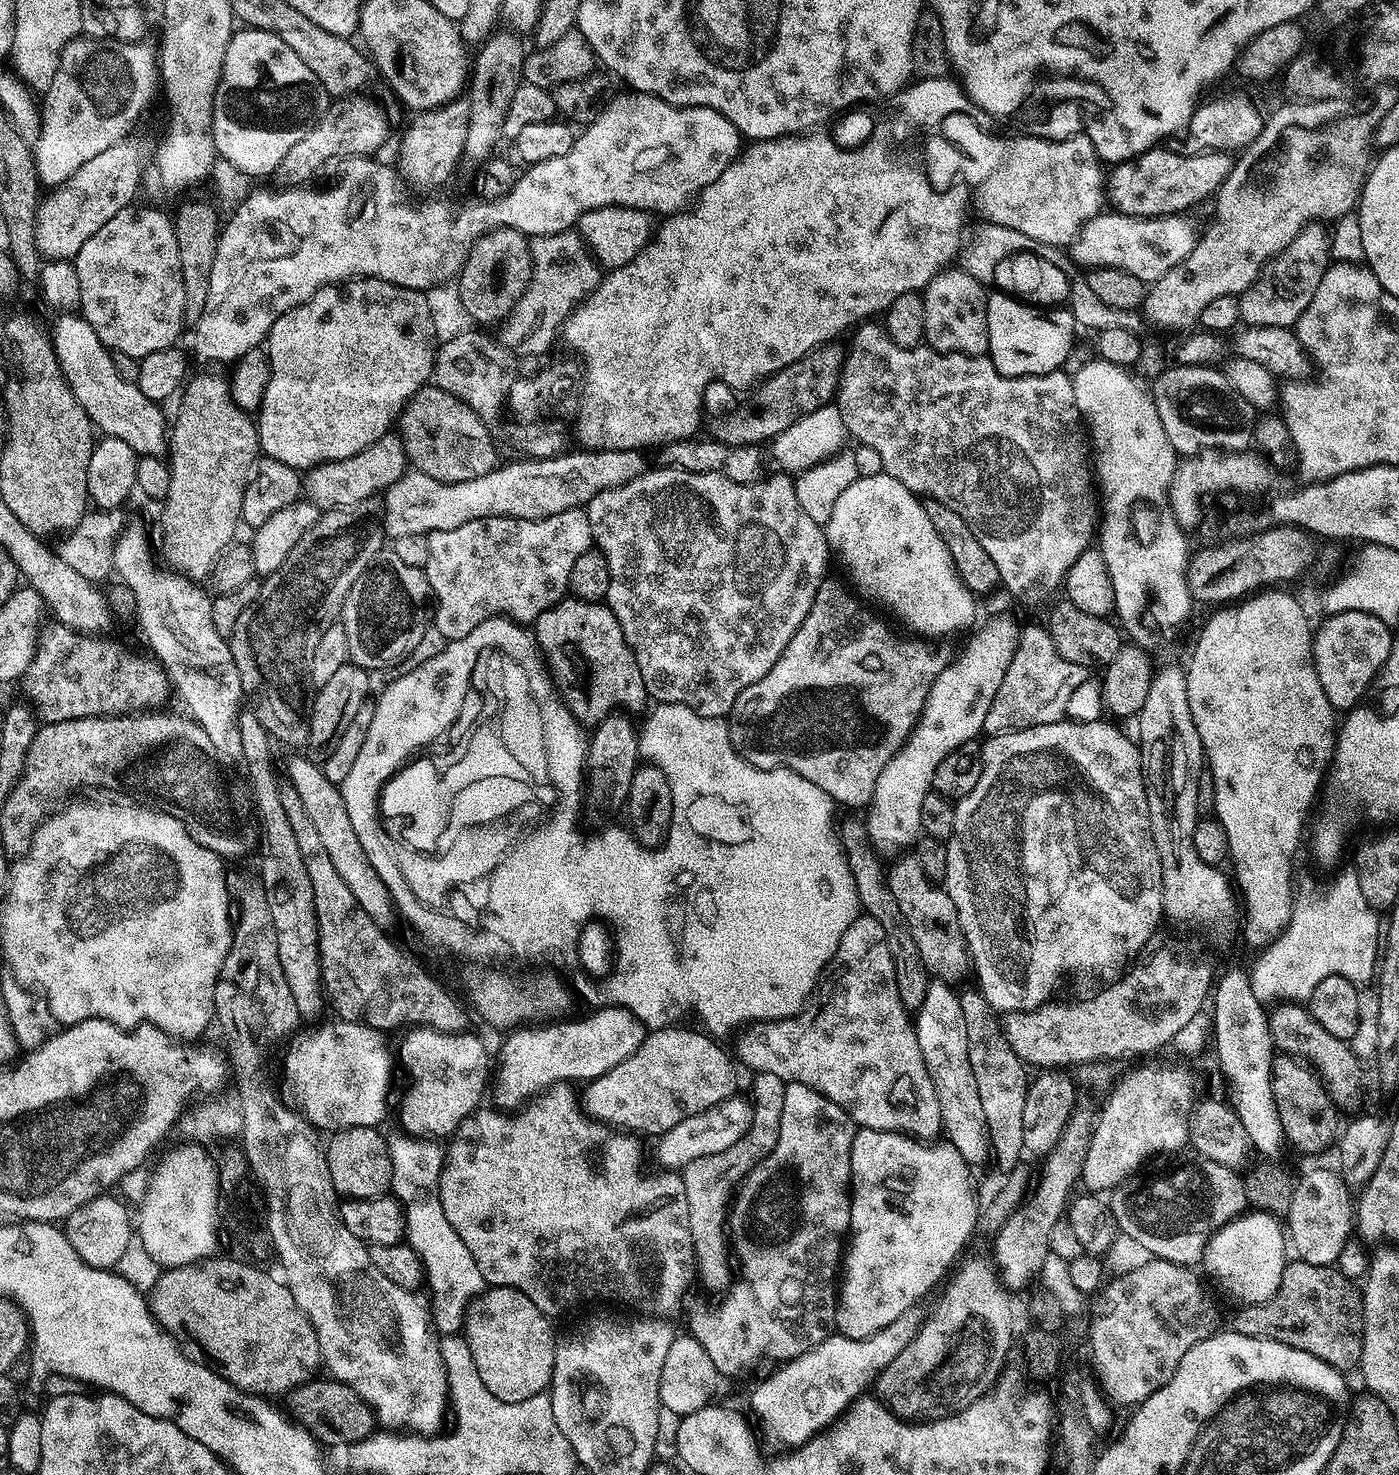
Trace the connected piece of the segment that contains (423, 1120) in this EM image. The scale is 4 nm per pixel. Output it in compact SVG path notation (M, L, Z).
M414 1028L407 1034L409 1036L401 1044L398 1056L400 1060L404 1059L414 1084L400 1104L403 1129L421 1138L451 1137L456 1127L481 1107L480 1099L484 1094L486 1096L490 1084L488 1048L466 1030L439 1032L433 1028Z

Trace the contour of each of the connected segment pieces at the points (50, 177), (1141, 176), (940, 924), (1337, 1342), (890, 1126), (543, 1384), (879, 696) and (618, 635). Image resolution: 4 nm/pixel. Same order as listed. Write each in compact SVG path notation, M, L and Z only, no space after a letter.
M57 70L43 96L40 130L34 137L36 170L41 185L57 186L66 182L88 159L115 149L117 144L108 140L107 122L100 124L100 120L96 120L96 112L92 112L88 100L80 96L80 88L76 88L76 80L72 80L68 72Z
M1157 146L1143 152L1127 162L1117 163L1117 168L1107 173L1106 200L1115 211L1127 216L1154 218L1155 216L1174 216L1187 213L1191 204L1200 204L1204 199L1215 197L1224 185L1224 179L1232 172L1233 157L1227 152L1199 152L1196 156L1186 156L1183 151L1171 152L1168 146Z
M915 854L901 855L896 862L897 864L893 868L889 867L886 872L888 889L890 894L894 894L894 902L898 902L898 910L902 910L902 918L906 918L906 926L918 945L918 954L929 977L945 984L959 985L959 980L968 972L970 949L954 902L943 887L926 878L926 870L918 866Z
M1299 1258L1293 1259L1282 1270L1282 1280L1272 1298L1257 1304L1245 1304L1240 1310L1231 1324L1238 1334L1282 1342L1294 1350L1314 1354L1314 1358L1345 1374L1351 1373L1351 1368L1353 1371L1362 1358L1362 1292L1335 1266L1311 1265Z
M860 914L842 935L842 942L839 942L822 979L809 996L808 1003L796 1015L785 1020L761 1019L749 1023L740 1034L734 1051L739 1063L741 1060L756 1072L769 1072L780 1082L805 1084L818 1090L842 1106L852 1123L860 1128L902 1132L924 1140L941 1133L940 1107L934 1082L926 1070L922 1050L918 1050L913 1017L904 1007L902 998L898 998L896 960L890 954L886 930L866 914Z
M489 1287L481 1292L468 1305L464 1314L462 1335L470 1346L470 1354L474 1358L474 1366L478 1370L478 1378L502 1402L526 1402L526 1398L534 1398L551 1385L556 1361L556 1345L558 1336L552 1333L553 1321L526 1298L517 1288Z
M825 578L822 582L822 586L818 590L818 594L816 595L814 606L810 606L810 614L806 614L806 618L802 622L802 626L798 626L798 630L794 634L794 638L790 638L790 642L786 646L786 650L782 650L782 654L778 658L778 662L774 662L772 669L769 670L769 672L767 672L766 675L762 678L758 678L758 682L754 682L754 686L746 686L746 690L742 690L742 694L738 694L738 698L734 702L734 706L728 711L726 723L728 725L728 737L730 738L730 742L734 746L736 753L739 754L739 756L741 756L746 763L753 764L753 766L756 768L789 768L791 772L796 772L802 778L806 778L810 782L814 782L814 786L818 786L820 789L822 789L822 791L824 791L825 794L828 795L829 798L832 799L832 801L837 805L845 804L845 806L848 808L861 807L860 809L863 809L865 806L871 804L872 802L874 786L878 782L878 778L882 774L882 770L894 758L896 751L898 751L898 749L907 742L909 734L912 733L912 729L915 728L917 720L920 719L926 698L930 694L930 686L934 686L934 678L936 677L938 671L938 663L936 664L935 654L932 653L926 645L924 645L927 643L925 643L923 639L908 638L912 640L903 640L902 637L895 636L895 634L892 633L891 630L888 629L887 626L884 625L883 622L880 621L874 613L867 612L867 610L863 608L863 606L865 607L865 605L861 603L861 601L857 599L857 597L853 595L853 593L849 591L847 587L845 587L846 589L844 589L838 581L832 579L833 578Z
M571 598L559 600L553 608L546 610L536 619L534 643L563 707L565 709L568 707L567 715L573 716L582 726L599 724L607 716L613 715L614 709L633 714L632 712L642 711L644 703L649 703L650 697L642 682L642 670L638 670L638 662L632 649L624 641L622 626L618 618L614 618L607 603L587 604Z

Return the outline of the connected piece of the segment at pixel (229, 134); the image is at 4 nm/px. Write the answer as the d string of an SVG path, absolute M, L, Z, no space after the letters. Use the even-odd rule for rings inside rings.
M241 27L233 31L214 94L216 155L249 178L271 177L287 152L324 117L329 103L328 91L314 78L314 70L282 38L266 30Z

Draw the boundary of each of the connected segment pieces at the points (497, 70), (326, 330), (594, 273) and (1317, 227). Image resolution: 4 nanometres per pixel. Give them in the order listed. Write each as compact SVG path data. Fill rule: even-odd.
M511 30L493 31L492 35L479 45L477 54L470 64L470 91L466 99L470 106L470 118L464 142L465 157L484 162L493 155L496 143L501 142L511 102L515 91L522 83L526 47L519 35ZM472 88L472 93L471 92ZM492 152L492 153L491 153Z
M353 278L339 286L328 284L314 294L302 306L291 308L278 322L272 324L266 341L266 351L270 362L270 382L266 386L266 394L262 398L258 409L258 431L260 434L260 452L270 458L278 458L278 462L286 462L286 466L297 470L307 470L324 464L328 460L350 458L366 446L378 442L378 438L389 435L388 428L397 423L398 417L404 411L408 401L420 389L431 381L432 367L436 361L438 341L434 332L434 325L430 318L430 309L423 291L415 288L394 286L390 282L370 280L367 278Z
M576 230L533 236L528 245L530 283L513 310L499 325L499 343L517 357L540 356L561 335L568 316L600 285L602 269Z
M1313 222L1293 238L1286 250L1279 252L1264 265L1258 278L1247 290L1241 292L1240 319L1245 325L1265 328L1292 328L1296 319L1310 306L1322 274L1330 266L1332 254L1332 237L1323 223Z

